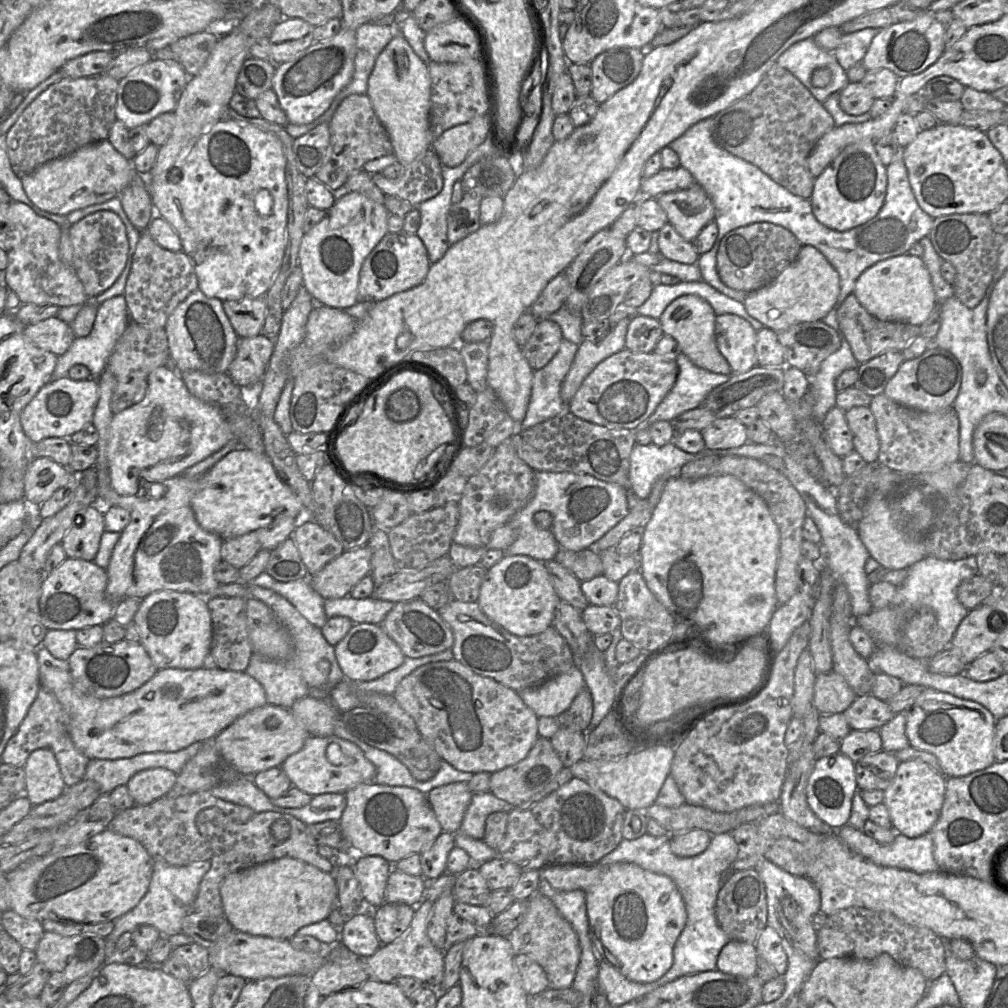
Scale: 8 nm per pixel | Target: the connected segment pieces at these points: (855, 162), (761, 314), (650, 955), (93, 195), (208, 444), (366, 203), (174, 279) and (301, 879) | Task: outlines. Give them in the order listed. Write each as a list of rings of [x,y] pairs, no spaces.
[[[865,140],[845,147],[814,180],[810,203],[815,218],[836,231],[848,231],[873,219],[881,210],[887,189],[886,166],[875,150],[875,141]]]
[[[803,245],[797,259],[771,283],[747,293],[743,301],[747,313],[775,332],[795,324],[822,320],[840,294],[840,277],[825,256],[814,246]]]
[[[634,863],[556,864],[539,870],[540,881],[546,879],[558,891],[583,890],[586,894],[590,937],[599,960],[606,960],[626,978],[638,983],[650,983],[661,978],[672,966],[673,948],[687,920],[684,900],[669,877],[646,870]]]
[[[104,140],[83,146],[68,156],[51,160],[39,166],[32,173],[21,178],[21,182],[28,198],[36,206],[49,213],[66,216],[75,210],[119,197],[136,175],[140,174],[134,169],[132,161],[116,151],[109,141]]]
[[[157,367],[148,376],[147,390],[142,399],[112,417],[107,449],[112,488],[119,495],[135,495],[141,482],[157,482],[181,475],[185,469],[215,453],[232,439],[229,423],[217,406],[192,395],[176,369]]]
[[[350,191],[336,200],[326,217],[303,236],[299,266],[303,286],[316,303],[348,309],[359,301],[359,281],[363,263],[388,231],[389,210],[365,195]]]
[[[147,230],[141,231],[124,290],[130,321],[149,329],[165,328],[175,308],[197,289],[198,279],[190,258],[183,251],[164,249]]]
[[[282,857],[233,872],[225,877],[220,894],[233,929],[251,935],[290,940],[297,931],[327,919],[337,907],[337,883],[332,873],[302,860]]]

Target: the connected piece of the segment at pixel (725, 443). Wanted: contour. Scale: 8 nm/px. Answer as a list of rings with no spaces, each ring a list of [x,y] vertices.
[[[734,416],[716,418],[701,431],[705,451],[719,452],[740,447],[748,442],[747,427]]]

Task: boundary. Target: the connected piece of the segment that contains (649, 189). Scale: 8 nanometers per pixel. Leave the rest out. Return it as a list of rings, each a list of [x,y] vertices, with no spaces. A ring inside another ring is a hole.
[[[681,166],[671,170],[661,169],[652,177],[642,178],[641,198],[657,199],[662,194],[684,190],[696,184],[692,174]]]

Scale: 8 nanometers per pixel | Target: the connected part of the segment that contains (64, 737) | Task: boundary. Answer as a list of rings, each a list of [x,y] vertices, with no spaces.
[[[42,685],[17,732],[7,742],[1,761],[15,767],[23,767],[30,754],[38,749],[49,749],[53,752],[66,787],[74,786],[84,779],[90,759],[74,745],[63,706],[55,695]]]

